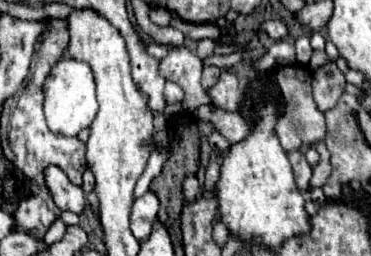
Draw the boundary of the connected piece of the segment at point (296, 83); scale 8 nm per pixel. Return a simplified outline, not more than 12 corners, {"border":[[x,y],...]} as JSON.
{"border":[[284,66],[276,84],[286,112],[276,136],[286,152],[326,136],[312,98],[312,74]]}

